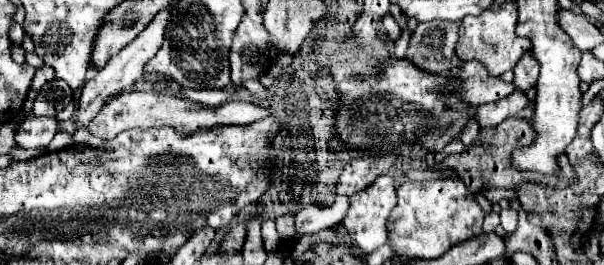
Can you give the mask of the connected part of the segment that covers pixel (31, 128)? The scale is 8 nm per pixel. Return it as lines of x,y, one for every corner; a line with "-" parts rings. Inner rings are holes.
30,115
24,119
20,129
16,131
16,143
22,149
48,147
48,143
54,139
58,129
60,129
60,123
56,117

